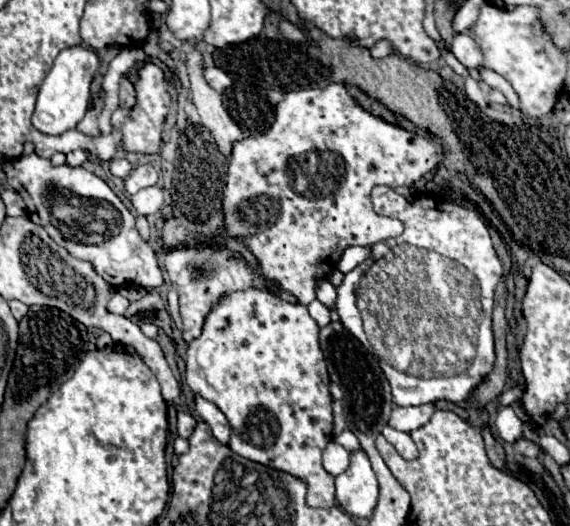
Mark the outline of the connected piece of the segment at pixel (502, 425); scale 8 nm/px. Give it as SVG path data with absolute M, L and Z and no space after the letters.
M503 407L495 417L495 431L503 441L515 443L519 437L523 437L523 421L511 407Z

